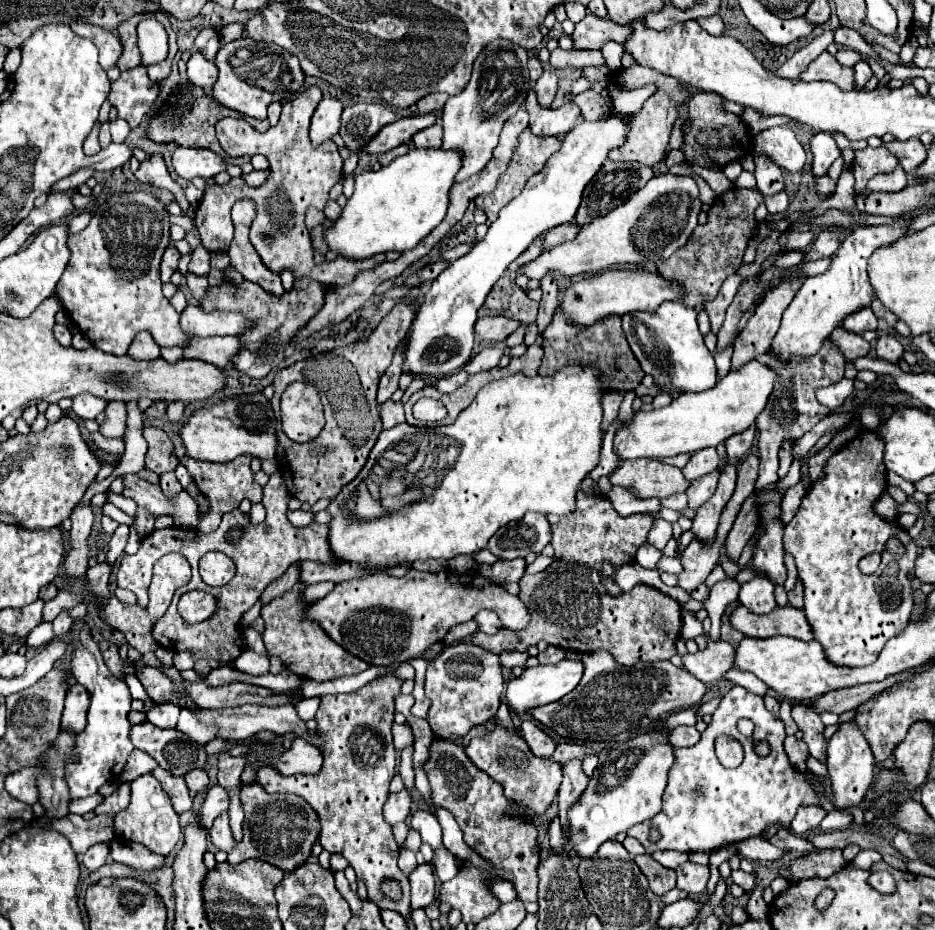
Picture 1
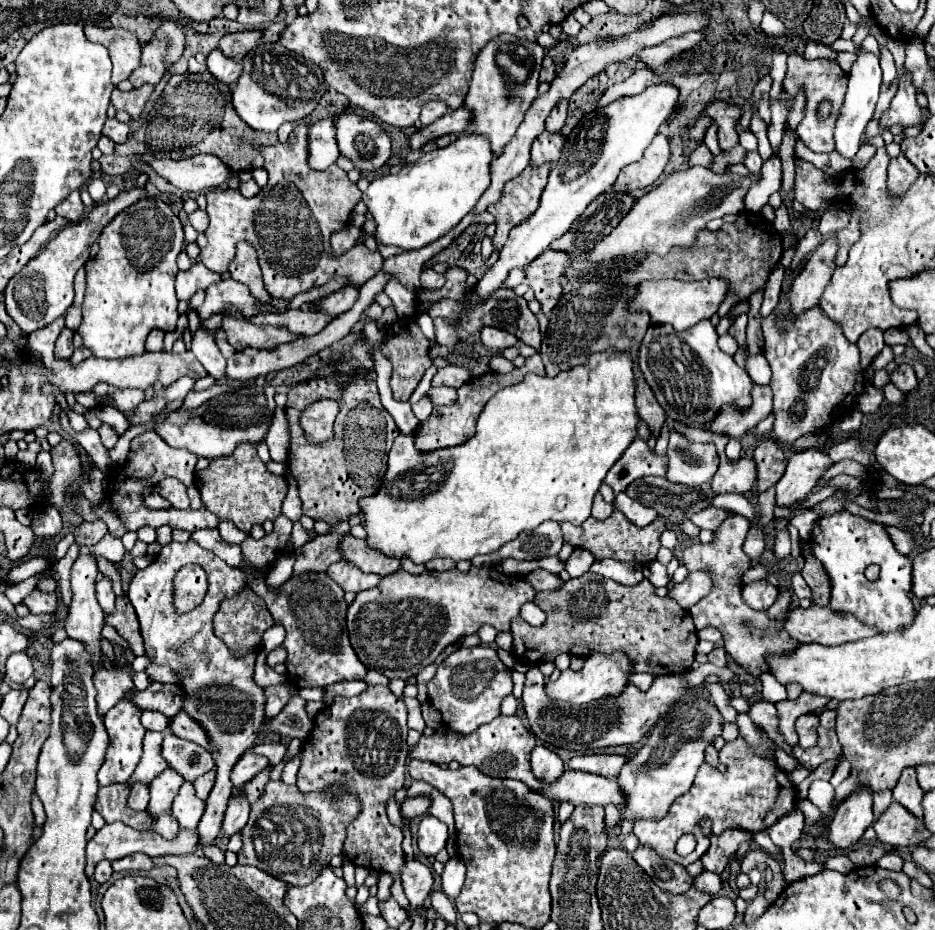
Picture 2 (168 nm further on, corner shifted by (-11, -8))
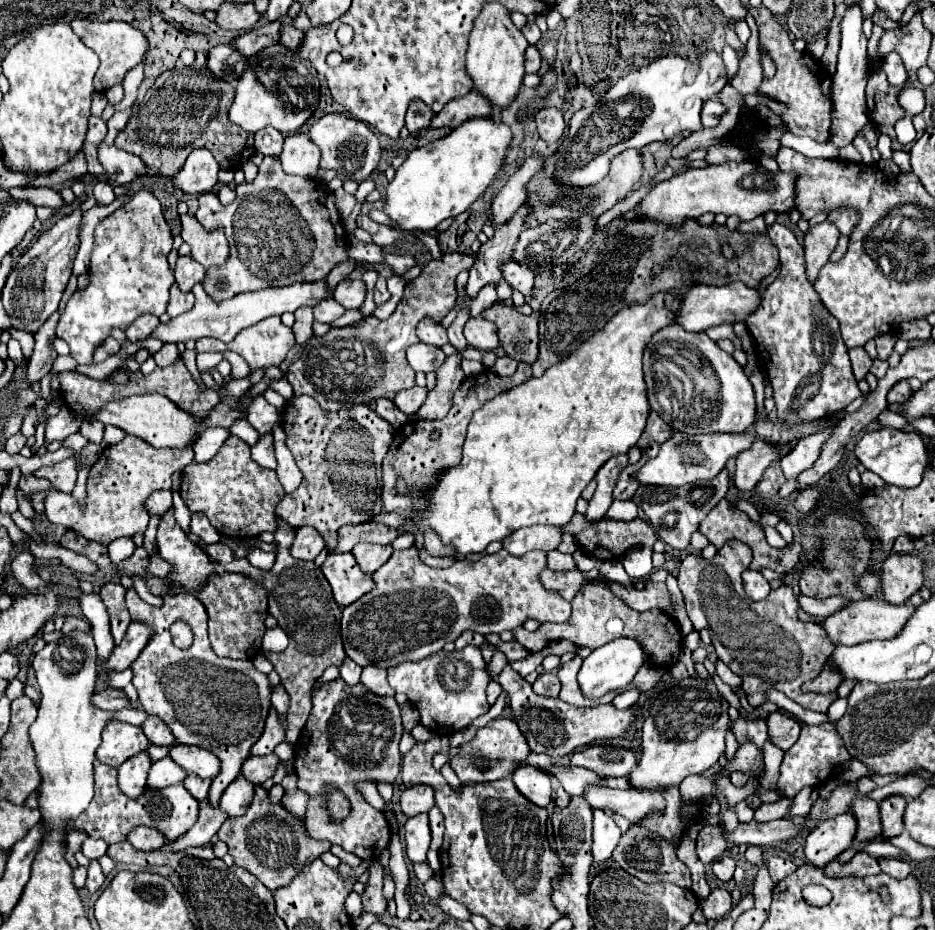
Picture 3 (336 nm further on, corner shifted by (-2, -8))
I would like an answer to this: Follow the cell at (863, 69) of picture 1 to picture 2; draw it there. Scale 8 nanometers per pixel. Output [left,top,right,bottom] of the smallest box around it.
[834,46,882,158]

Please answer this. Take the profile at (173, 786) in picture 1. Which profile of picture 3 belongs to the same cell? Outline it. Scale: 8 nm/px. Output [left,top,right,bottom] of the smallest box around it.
[68,760,199,844]

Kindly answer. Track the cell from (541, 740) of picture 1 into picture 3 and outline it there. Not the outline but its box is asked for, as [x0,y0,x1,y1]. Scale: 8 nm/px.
[513,768,551,808]

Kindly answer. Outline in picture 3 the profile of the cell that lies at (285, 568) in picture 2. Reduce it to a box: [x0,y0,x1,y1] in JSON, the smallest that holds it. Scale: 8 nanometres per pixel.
[291,526,325,562]

